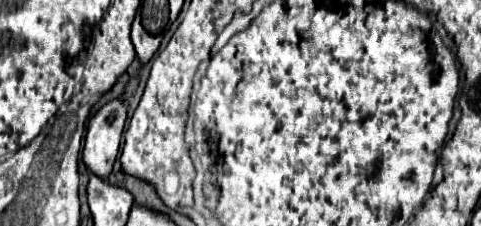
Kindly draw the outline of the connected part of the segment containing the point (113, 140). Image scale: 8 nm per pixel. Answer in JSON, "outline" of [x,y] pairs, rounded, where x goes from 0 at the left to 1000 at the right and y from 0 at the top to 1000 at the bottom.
{"outline":[[[256,429],[231,438],[198,509],[189,509],[173,650],[173,712],[189,765],[206,783],[222,783],[231,765],[247,677],[260,527],[264,456]]]}

